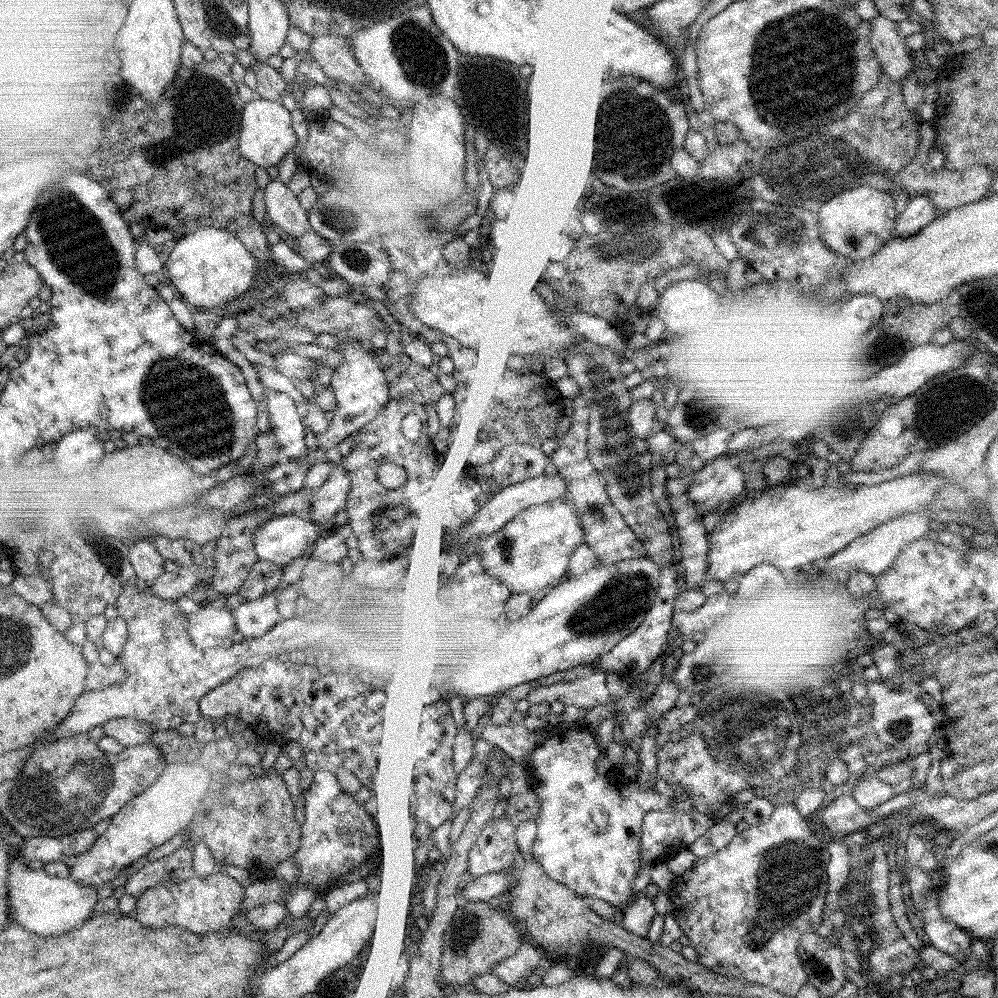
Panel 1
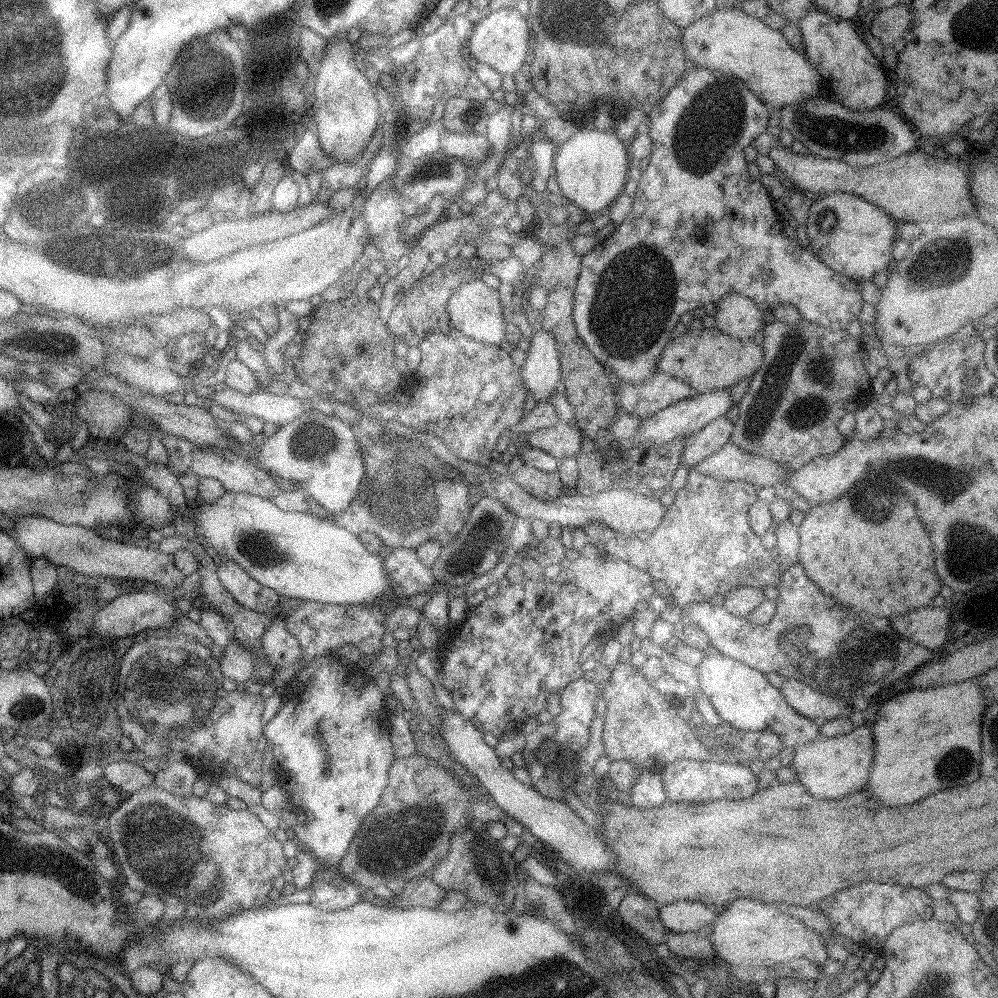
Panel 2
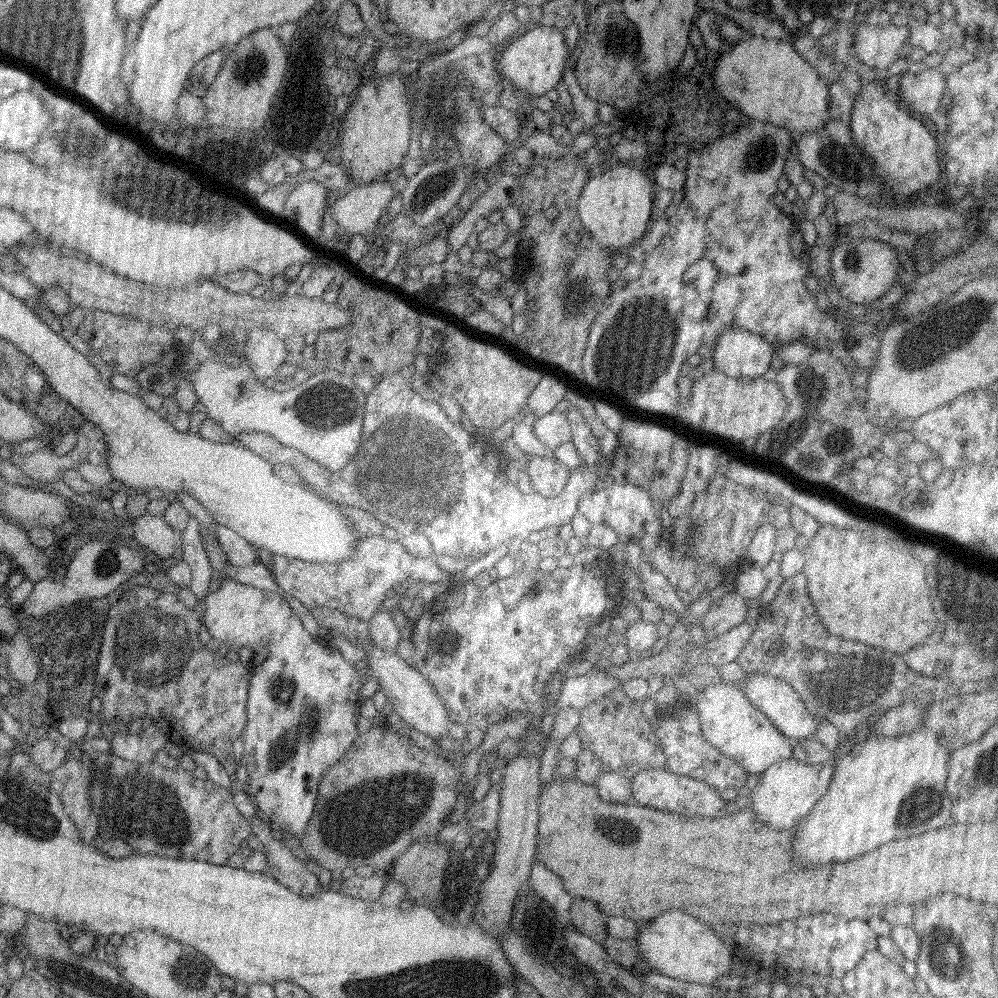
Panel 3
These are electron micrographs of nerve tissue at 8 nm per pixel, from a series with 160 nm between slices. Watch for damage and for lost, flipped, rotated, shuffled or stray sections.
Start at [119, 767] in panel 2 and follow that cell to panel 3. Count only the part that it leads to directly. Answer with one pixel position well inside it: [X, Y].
[143, 748]

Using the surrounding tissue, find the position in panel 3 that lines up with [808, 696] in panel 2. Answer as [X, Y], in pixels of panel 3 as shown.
[792, 715]

